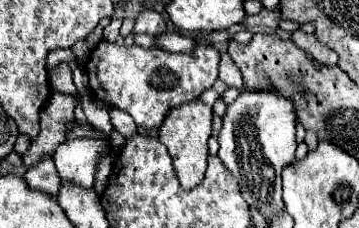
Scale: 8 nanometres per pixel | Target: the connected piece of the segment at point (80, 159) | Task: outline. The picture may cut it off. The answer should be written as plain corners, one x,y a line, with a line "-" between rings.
72,139
58,145
58,149
54,151
54,163
62,179
68,179
82,187
92,187
98,157
108,149
110,145
106,141

